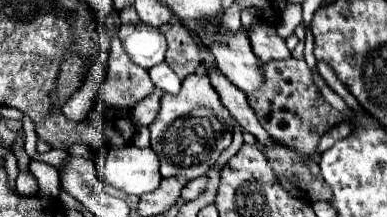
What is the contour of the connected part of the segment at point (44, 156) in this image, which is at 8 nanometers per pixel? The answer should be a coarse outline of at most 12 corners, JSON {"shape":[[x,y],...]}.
{"shape":[[65,151],[35,153],[33,161],[43,161],[59,169],[65,165]]}

